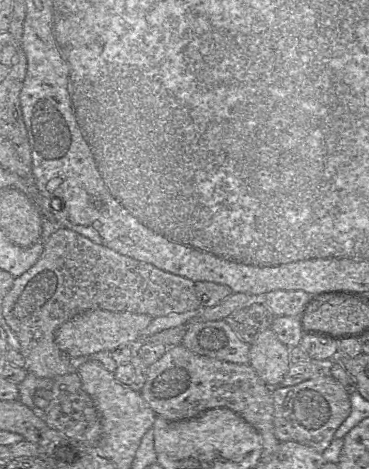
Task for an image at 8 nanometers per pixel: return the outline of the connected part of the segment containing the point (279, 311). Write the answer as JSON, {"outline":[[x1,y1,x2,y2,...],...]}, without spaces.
{"outline":[[274,290,266,294,264,305,275,317,301,318,311,298,305,291]]}

